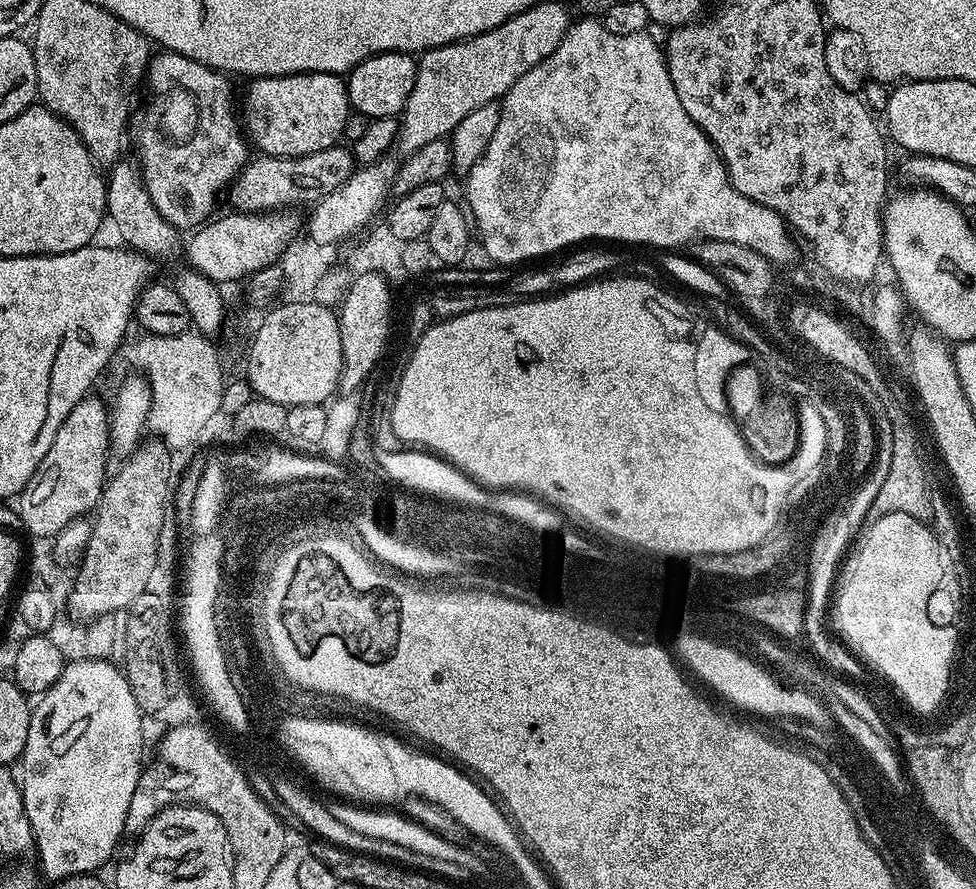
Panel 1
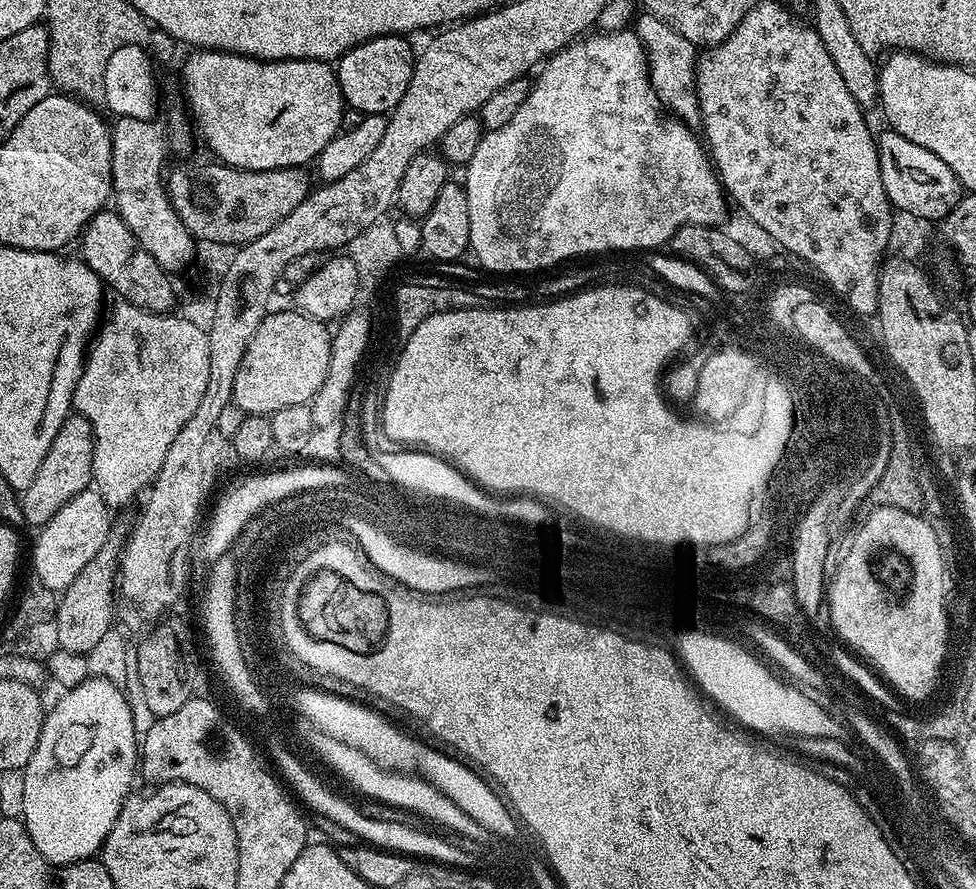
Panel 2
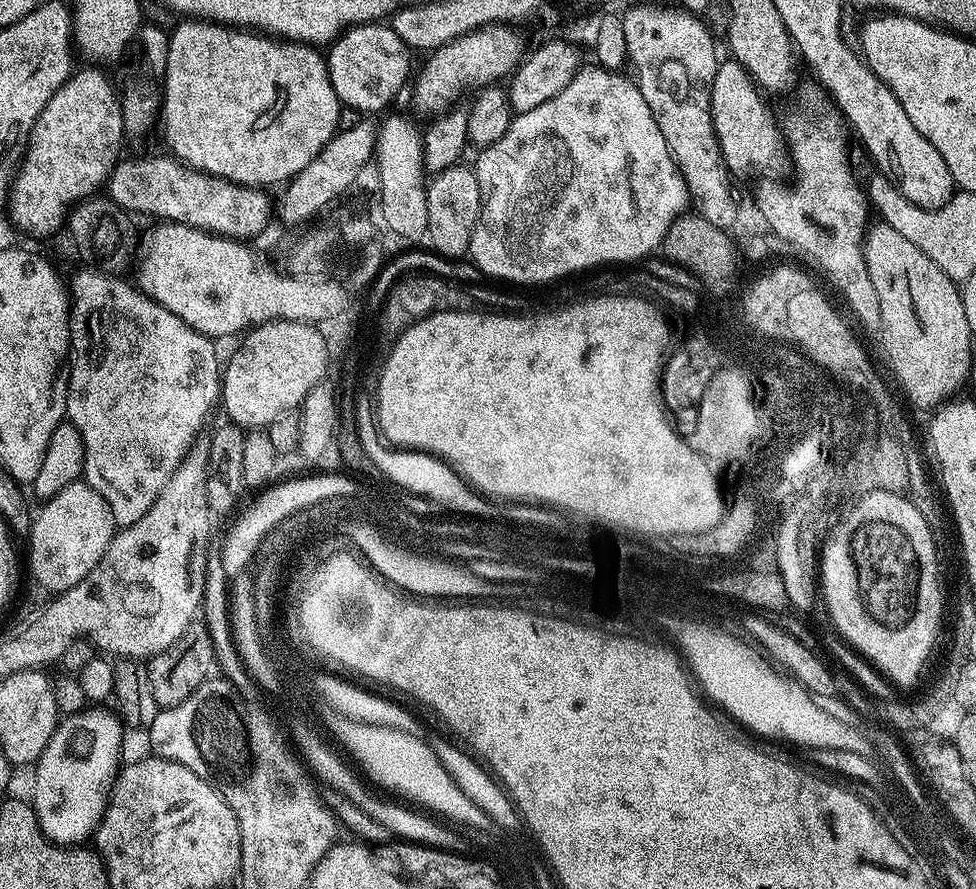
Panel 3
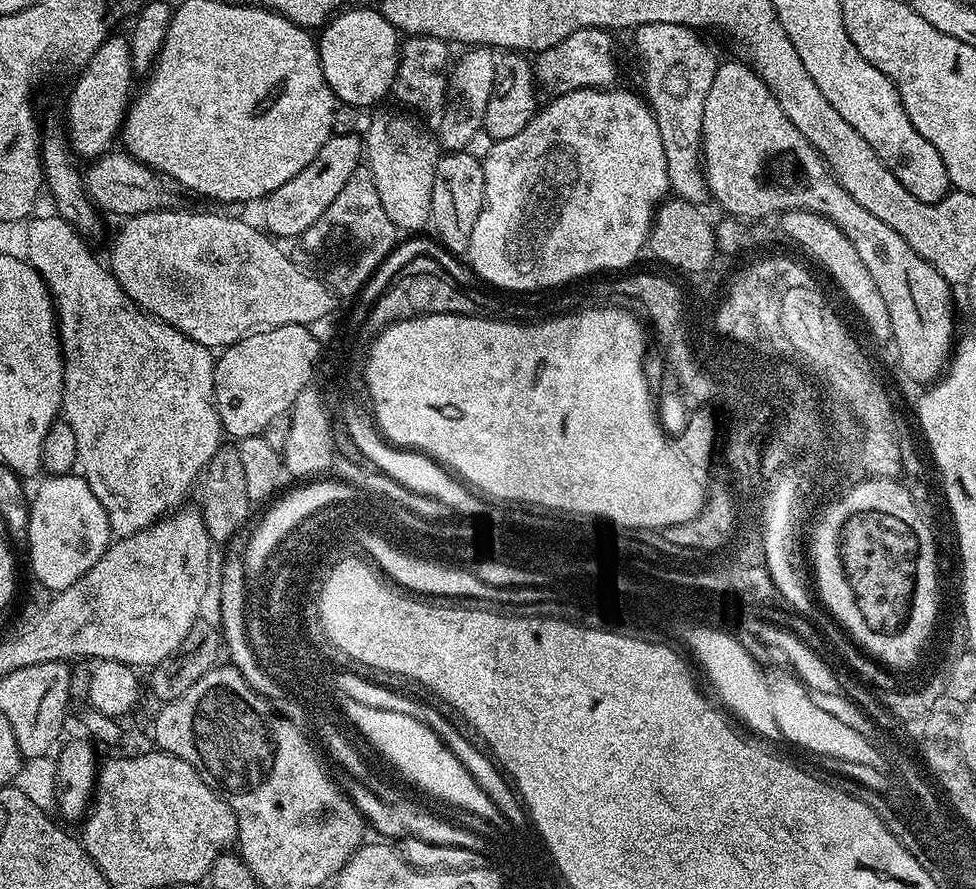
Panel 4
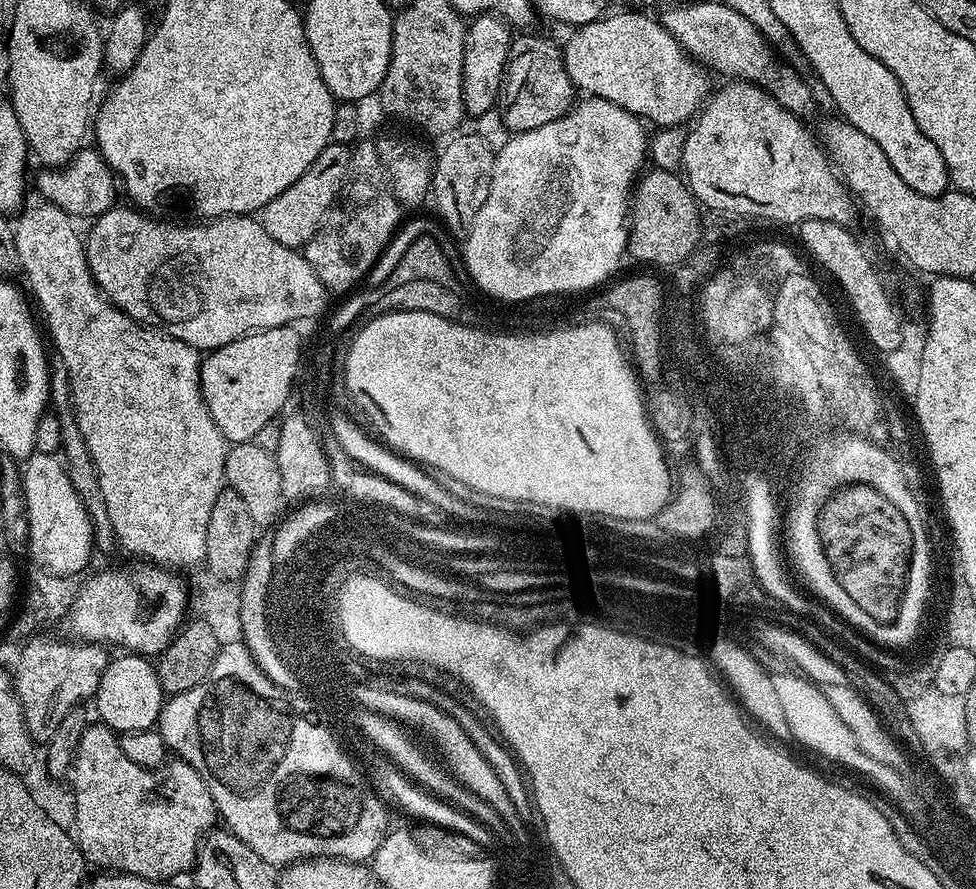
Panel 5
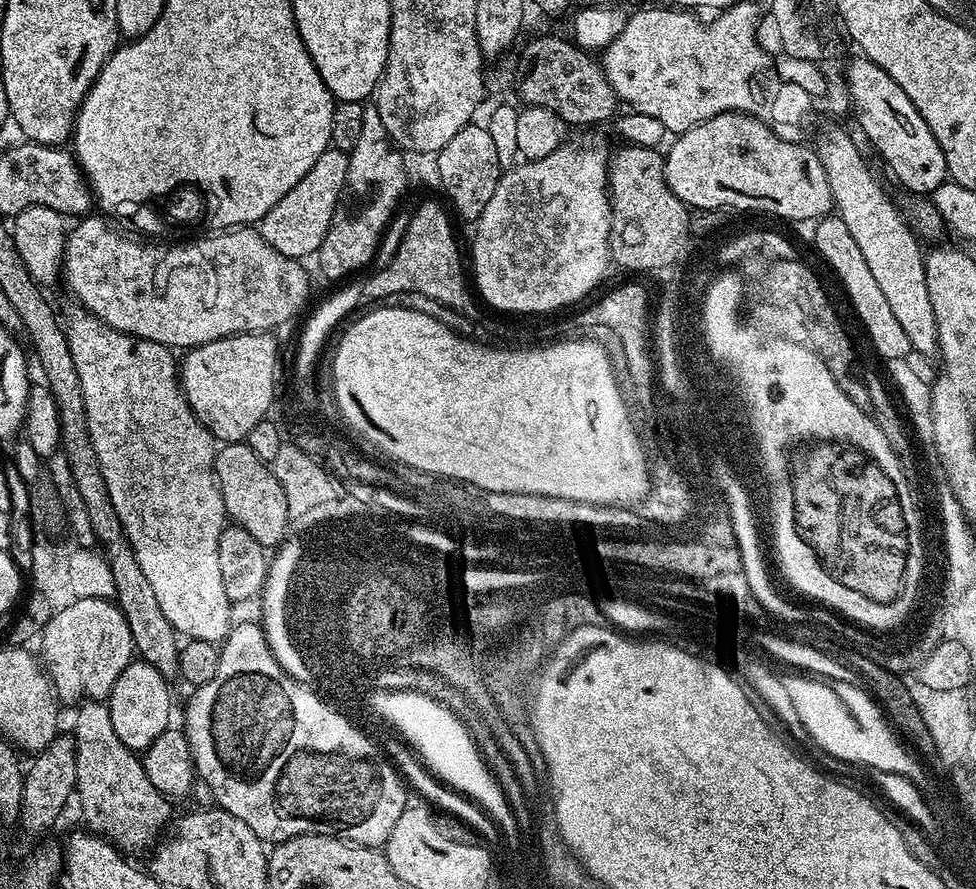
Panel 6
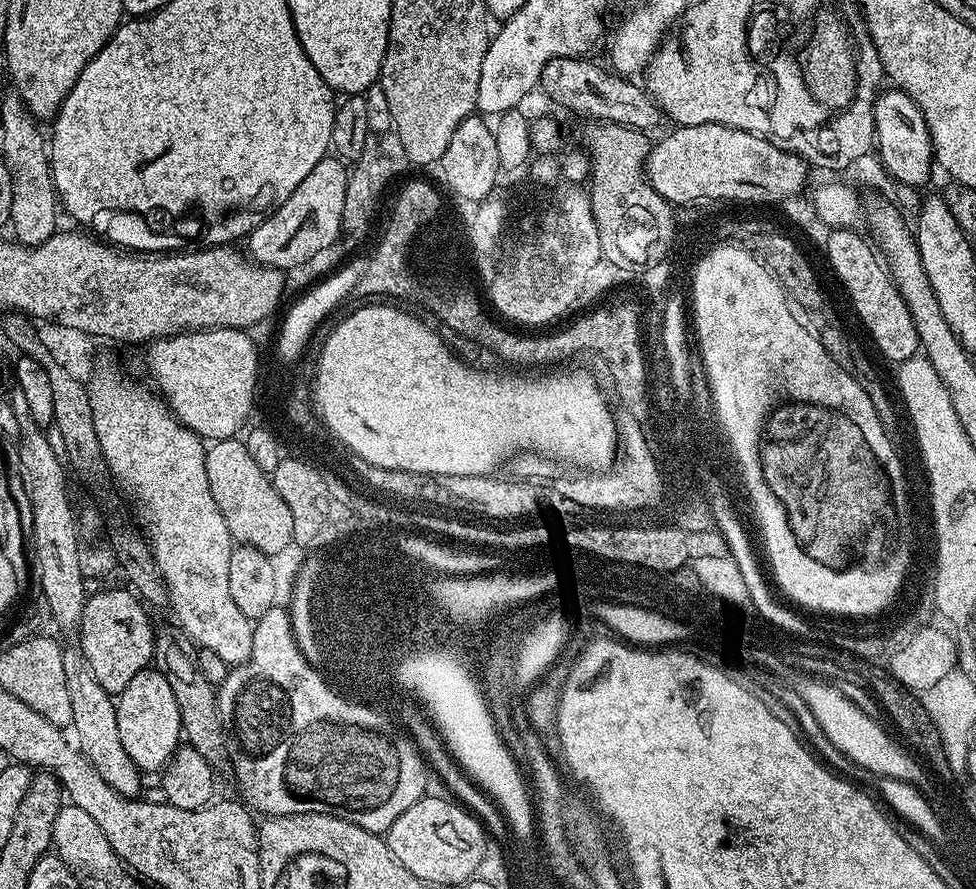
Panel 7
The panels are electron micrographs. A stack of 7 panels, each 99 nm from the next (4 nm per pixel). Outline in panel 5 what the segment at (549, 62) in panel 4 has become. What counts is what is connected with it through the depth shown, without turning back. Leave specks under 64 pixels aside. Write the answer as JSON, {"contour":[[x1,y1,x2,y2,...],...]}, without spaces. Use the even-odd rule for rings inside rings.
{"contour":[[605,14,572,33,562,44,564,65,570,82,581,93,614,102,614,106,622,106,641,121,657,124,660,130,687,125,703,109,710,95,709,73,685,52,655,15]]}

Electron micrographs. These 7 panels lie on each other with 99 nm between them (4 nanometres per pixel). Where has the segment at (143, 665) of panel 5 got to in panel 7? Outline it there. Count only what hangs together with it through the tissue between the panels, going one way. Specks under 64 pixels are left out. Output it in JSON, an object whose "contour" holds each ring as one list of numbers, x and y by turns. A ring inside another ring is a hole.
{"contour":[[145,670,134,674,130,686,126,686,126,690,122,690,116,700,116,721,122,746,126,746,126,754,130,754,141,773,159,773,177,748,181,747,178,702,174,698,174,690,170,690,170,682,166,682,161,672]]}

